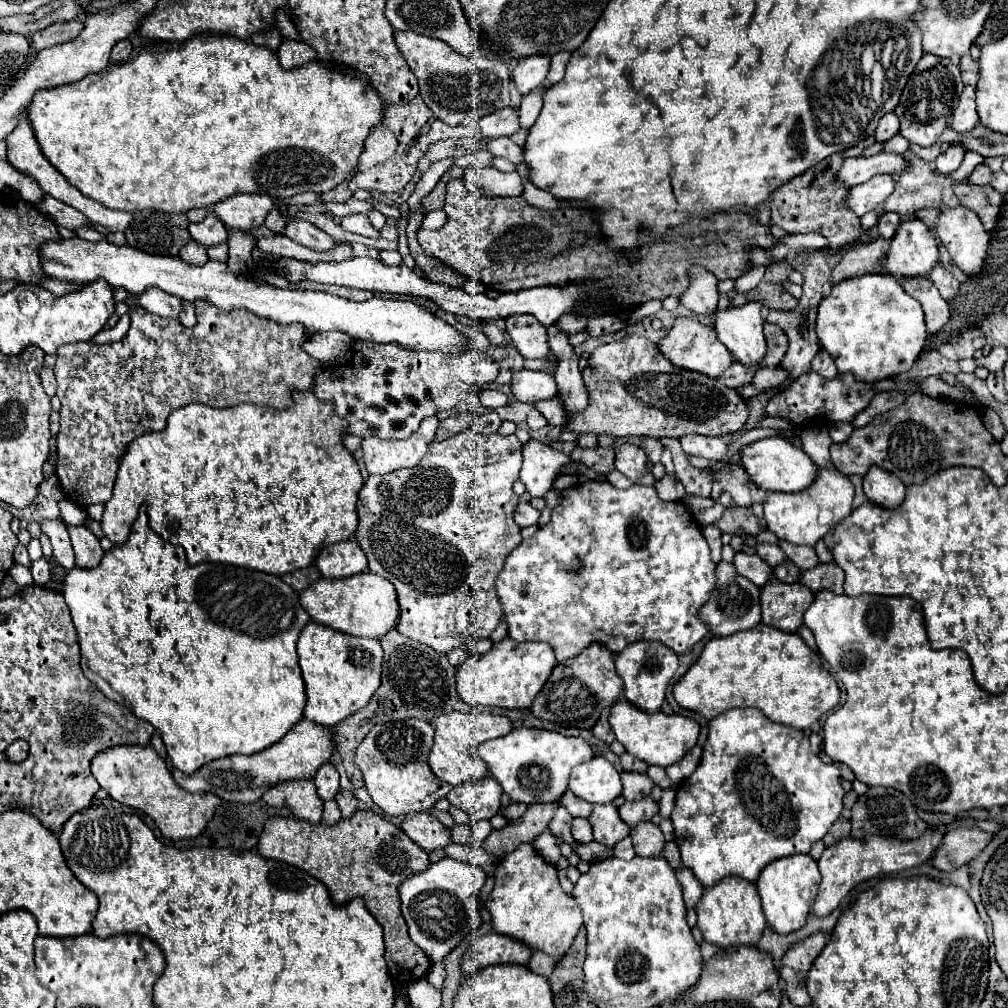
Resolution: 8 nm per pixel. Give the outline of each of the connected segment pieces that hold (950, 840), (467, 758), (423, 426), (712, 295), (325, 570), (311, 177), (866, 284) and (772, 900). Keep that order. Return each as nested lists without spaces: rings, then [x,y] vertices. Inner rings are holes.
[[[954,828],[944,836],[930,864],[938,870],[950,872],[974,858],[990,842],[990,836],[992,834],[986,834],[978,828]]]
[[[450,712],[432,718],[430,724],[436,732],[434,732],[434,748],[428,756],[428,764],[440,780],[452,786],[458,786],[468,780],[482,780],[482,776],[488,774],[488,768],[484,760],[476,754],[478,744],[492,738],[500,738],[512,730],[512,722],[506,716],[494,716],[482,712]]]
[[[428,416],[420,422],[420,428],[406,440],[382,440],[370,436],[362,440],[364,462],[370,474],[388,474],[402,468],[414,468],[428,452],[440,428],[438,416]]]
[[[692,266],[688,272],[690,284],[686,292],[680,296],[680,304],[692,310],[694,314],[712,314],[720,298],[718,278],[714,278],[702,266]]]
[[[350,538],[322,548],[316,566],[326,578],[348,578],[364,572],[368,568],[368,560],[356,540]]]
[[[200,32],[196,36],[190,36],[188,40],[150,44],[144,52],[134,56],[130,62],[108,64],[108,68],[100,74],[90,74],[74,84],[36,92],[30,104],[30,122],[34,126],[34,134],[42,148],[42,154],[84,196],[112,210],[138,212],[144,208],[154,208],[168,214],[180,214],[192,208],[210,208],[216,202],[240,192],[266,194],[276,200],[284,200],[308,190],[318,194],[330,192],[356,170],[358,158],[364,152],[364,142],[374,130],[374,126],[384,120],[384,112],[386,112],[386,100],[370,82],[364,82],[350,74],[342,74],[340,70],[326,66],[318,60],[306,62],[292,70],[284,70],[278,64],[276,52],[272,52],[266,46],[256,46],[250,40],[240,40],[232,34]]]
[[[864,274],[856,278],[842,280],[832,286],[830,296],[826,296],[818,306],[816,318],[816,334],[824,350],[820,350],[812,360],[812,372],[818,372],[822,378],[834,378],[838,372],[850,372],[856,380],[876,382],[884,378],[892,378],[900,372],[912,368],[914,360],[924,348],[926,342],[926,324],[924,312],[920,304],[908,296],[898,280],[890,274]]]
[[[794,854],[794,856],[778,858],[772,864],[768,864],[760,872],[756,886],[762,898],[762,908],[764,908],[770,928],[782,934],[802,928],[802,924],[806,922],[806,916],[810,914],[810,904],[814,902],[818,884],[820,884],[818,864],[808,854]]]

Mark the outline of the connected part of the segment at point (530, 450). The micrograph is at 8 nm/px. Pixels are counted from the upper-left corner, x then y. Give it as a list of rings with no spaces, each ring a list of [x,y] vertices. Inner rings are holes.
[[[528,440],[522,446],[520,482],[526,486],[530,496],[544,496],[552,488],[560,468],[570,462],[570,456],[556,452],[538,440]]]

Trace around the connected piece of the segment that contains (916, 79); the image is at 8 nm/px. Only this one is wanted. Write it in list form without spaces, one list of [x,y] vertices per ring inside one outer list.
[[[924,54],[902,92],[898,108],[894,110],[896,116],[900,118],[900,134],[910,144],[932,146],[934,142],[938,142],[942,130],[948,124],[950,112],[958,104],[958,96],[962,88],[964,84],[960,78],[960,68],[952,60],[938,58],[934,54]]]

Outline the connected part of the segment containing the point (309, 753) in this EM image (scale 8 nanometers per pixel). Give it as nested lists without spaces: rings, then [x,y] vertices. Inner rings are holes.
[[[302,718],[280,742],[272,744],[264,752],[258,752],[252,756],[244,756],[244,754],[226,756],[226,758],[208,762],[194,774],[184,774],[178,770],[172,770],[172,776],[188,792],[212,792],[222,800],[256,802],[262,796],[262,792],[266,792],[266,788],[272,788],[278,782],[312,778],[316,768],[322,762],[330,760],[332,748],[334,748],[334,742],[332,742],[330,728],[318,726],[318,724]]]

